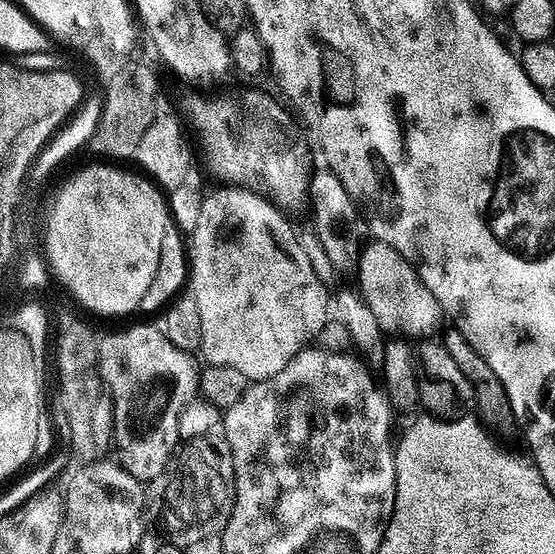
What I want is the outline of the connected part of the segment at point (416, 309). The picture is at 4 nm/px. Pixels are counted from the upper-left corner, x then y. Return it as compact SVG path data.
M375 240L369 243L369 246L367 243L360 251L354 281L370 312L374 312L374 320L378 320L384 331L397 330L400 333L397 335L408 340L431 339L435 335L432 333L439 328L440 321L445 321L446 312L440 307L438 300L434 300L434 292L430 292L430 288L422 284L421 271L397 250L390 248L390 244Z

